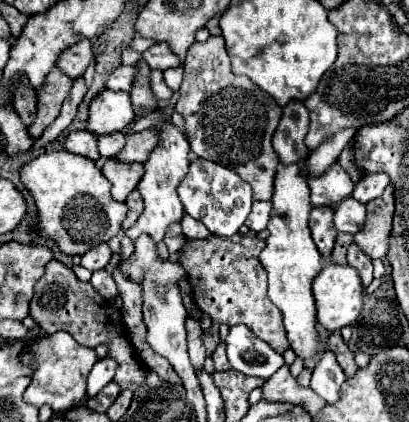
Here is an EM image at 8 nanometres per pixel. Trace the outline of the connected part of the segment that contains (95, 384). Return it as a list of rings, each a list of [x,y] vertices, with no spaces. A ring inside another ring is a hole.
[[[102,358],[98,364],[94,364],[90,376],[88,376],[88,396],[96,396],[108,382],[112,382],[118,362],[112,358]]]

